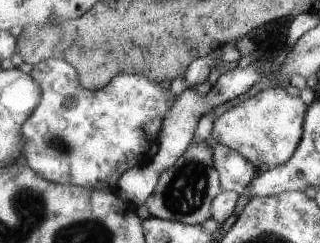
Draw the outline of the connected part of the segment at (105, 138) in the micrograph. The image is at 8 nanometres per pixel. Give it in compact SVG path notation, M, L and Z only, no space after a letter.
M48 58L37 63L30 75L41 84L41 101L22 126L23 155L28 167L54 183L90 189L115 189L126 167L142 164L148 149L158 145L162 120L175 100L170 90L162 91L157 83L150 83L148 79L136 75L118 75L114 83L100 90L89 90L81 84L77 68L58 58Z

